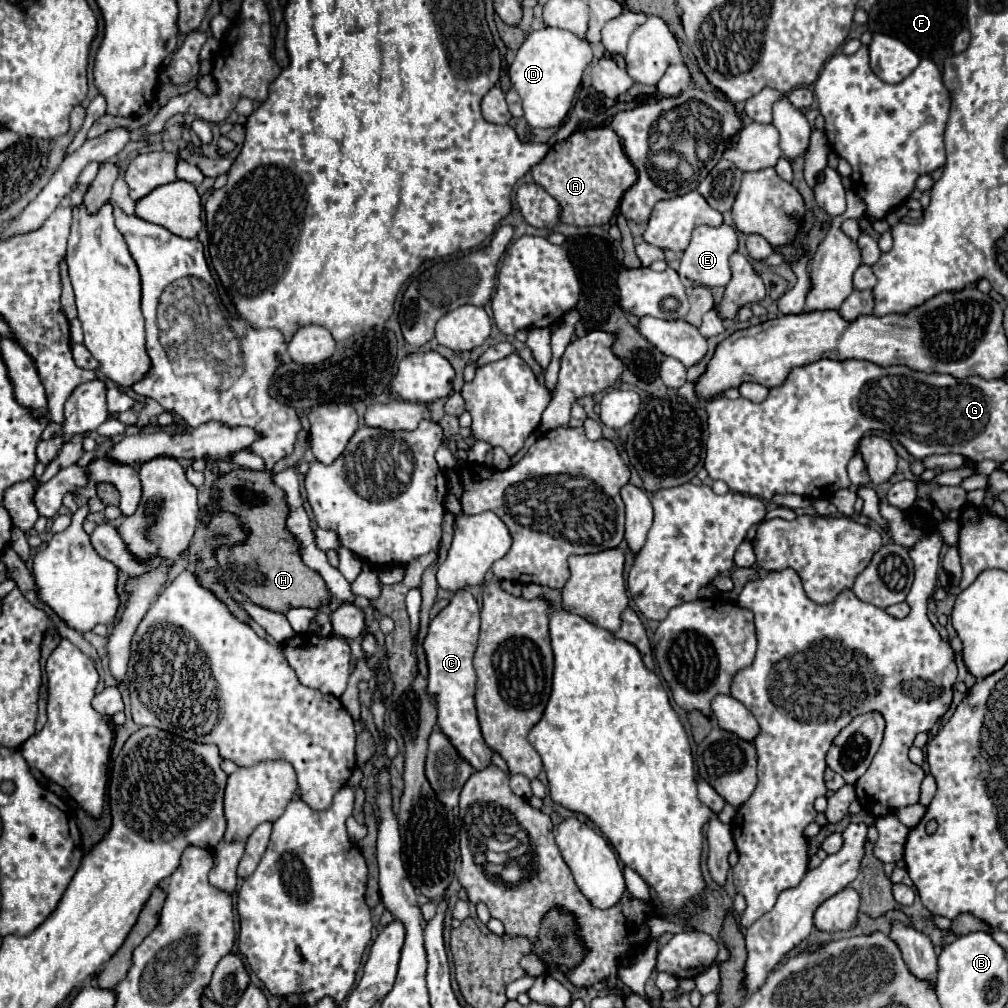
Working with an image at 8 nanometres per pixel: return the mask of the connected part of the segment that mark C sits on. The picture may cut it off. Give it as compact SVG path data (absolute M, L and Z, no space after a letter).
M458 590L452 598L452 602L430 622L430 630L428 636L424 640L424 650L426 650L426 658L428 658L428 692L438 696L438 726L440 730L444 730L444 734L448 734L448 738L452 738L452 744L456 746L456 750L460 750L460 754L464 754L464 758L468 758L468 762L472 764L474 770L482 770L490 764L490 756L492 750L486 746L480 726L478 726L478 716L476 716L476 706L474 706L474 692L476 692L476 672L472 666L472 656L476 652L478 646L478 628L480 628L480 608L476 604L476 600L472 598L470 592L466 590Z

